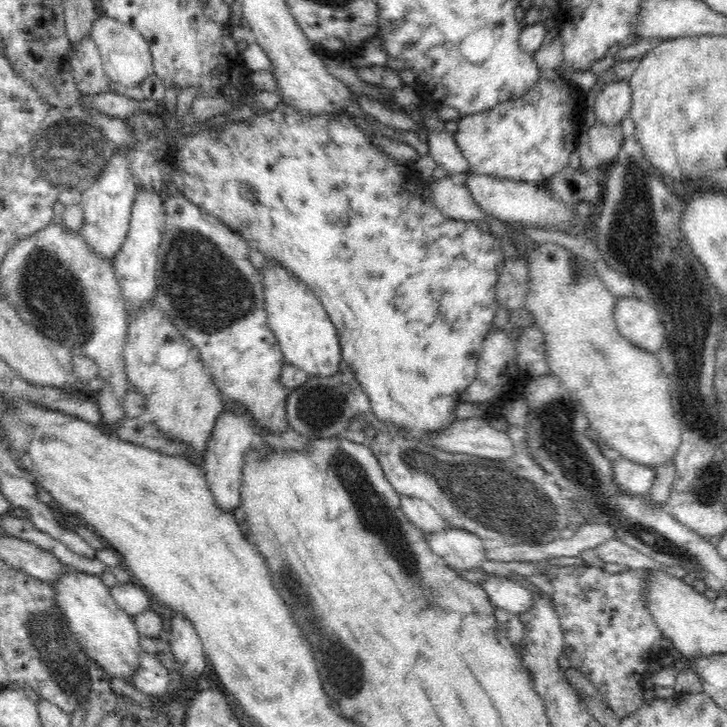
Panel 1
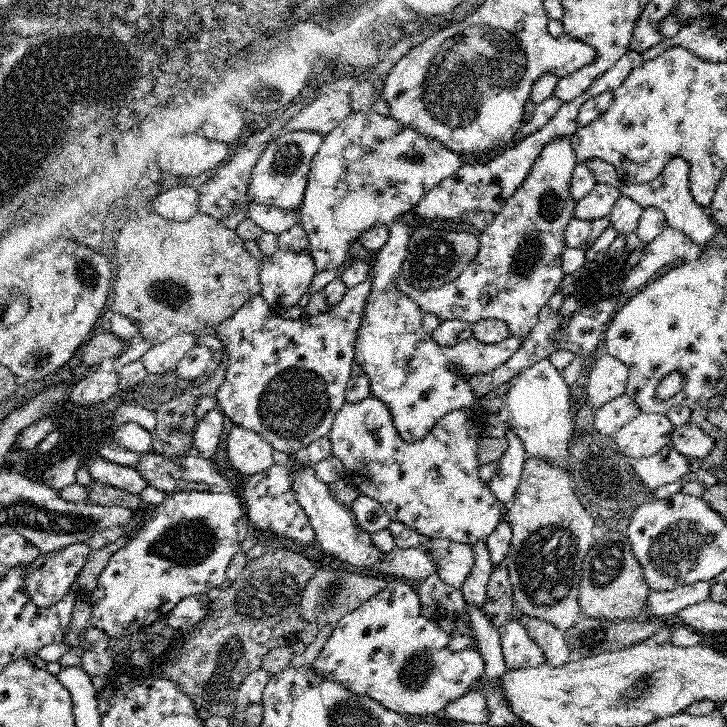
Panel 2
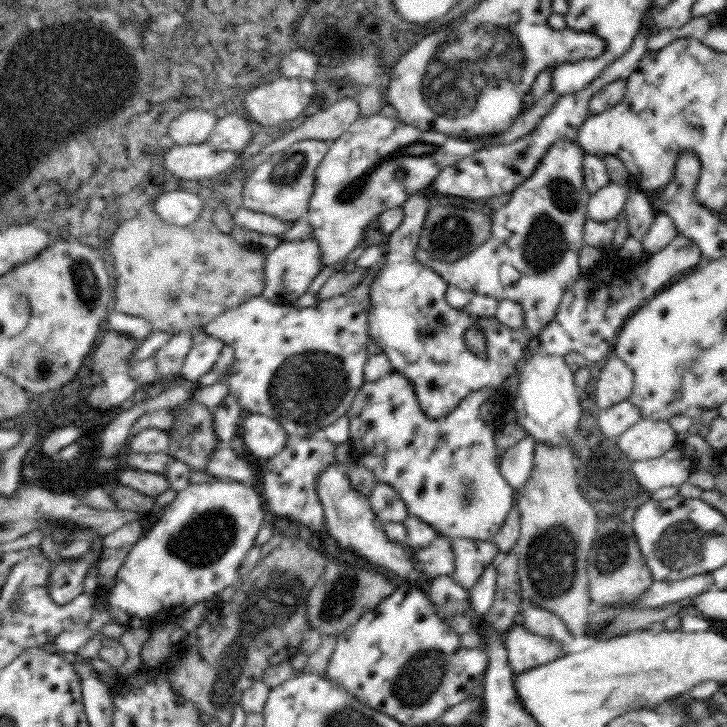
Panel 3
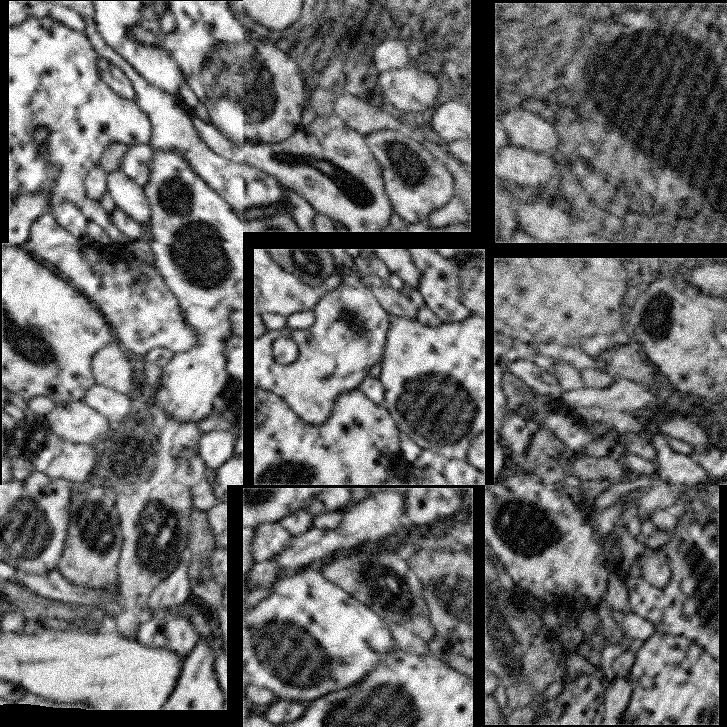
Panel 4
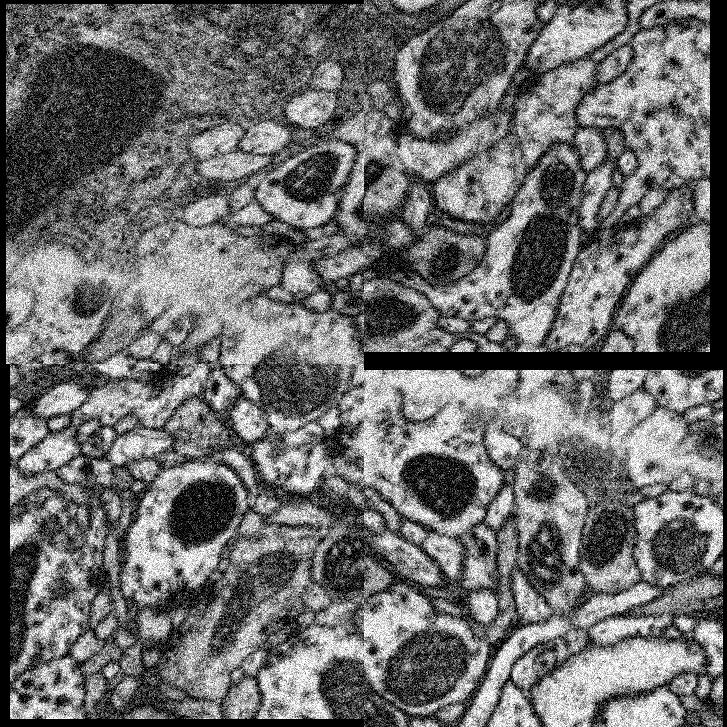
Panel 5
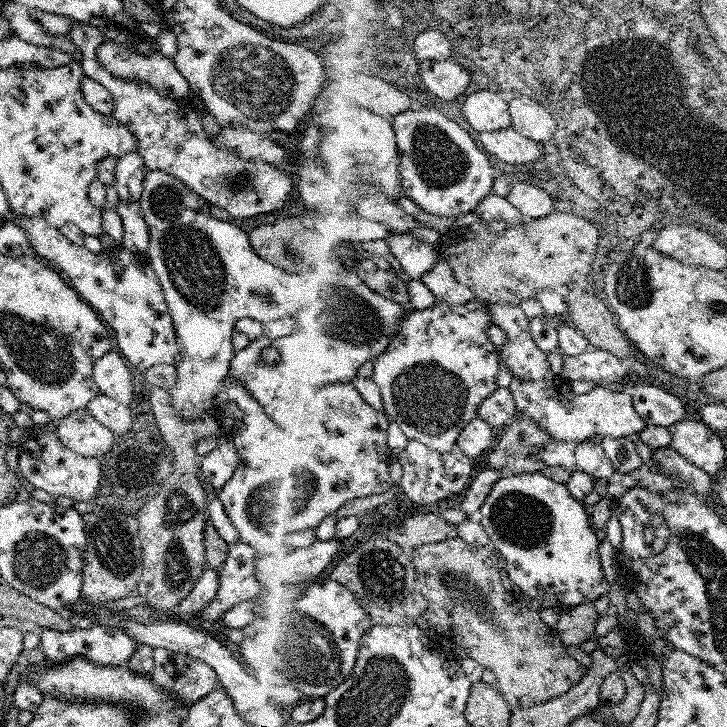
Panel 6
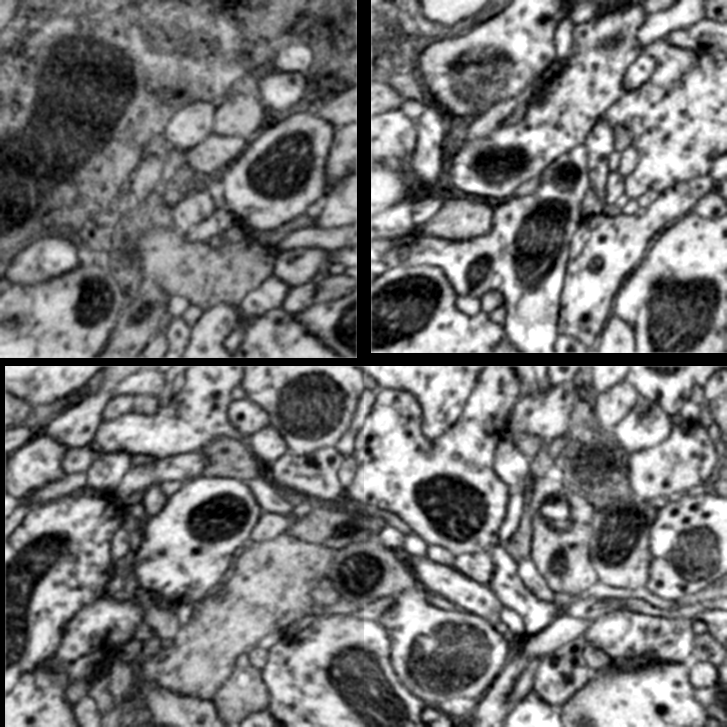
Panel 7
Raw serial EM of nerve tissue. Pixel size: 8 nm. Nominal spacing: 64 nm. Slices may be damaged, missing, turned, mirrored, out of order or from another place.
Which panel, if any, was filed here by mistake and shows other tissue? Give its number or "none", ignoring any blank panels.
1

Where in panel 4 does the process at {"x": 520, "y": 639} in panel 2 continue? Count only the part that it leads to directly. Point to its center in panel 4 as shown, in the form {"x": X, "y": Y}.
{"x": 175, "y": 631}

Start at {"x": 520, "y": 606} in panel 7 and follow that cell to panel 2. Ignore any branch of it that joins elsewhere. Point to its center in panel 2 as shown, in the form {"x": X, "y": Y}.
{"x": 454, "y": 560}

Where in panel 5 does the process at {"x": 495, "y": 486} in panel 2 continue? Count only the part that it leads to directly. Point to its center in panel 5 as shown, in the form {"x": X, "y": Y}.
{"x": 503, "y": 450}

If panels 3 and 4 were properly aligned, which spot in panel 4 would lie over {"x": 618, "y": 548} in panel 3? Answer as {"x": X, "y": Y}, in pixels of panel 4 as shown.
{"x": 89, "y": 528}

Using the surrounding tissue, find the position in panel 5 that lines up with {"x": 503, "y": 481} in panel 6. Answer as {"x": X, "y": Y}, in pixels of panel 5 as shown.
{"x": 222, "y": 467}

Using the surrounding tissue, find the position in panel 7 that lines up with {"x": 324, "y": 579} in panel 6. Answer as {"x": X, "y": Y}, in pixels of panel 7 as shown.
{"x": 418, "y": 588}

